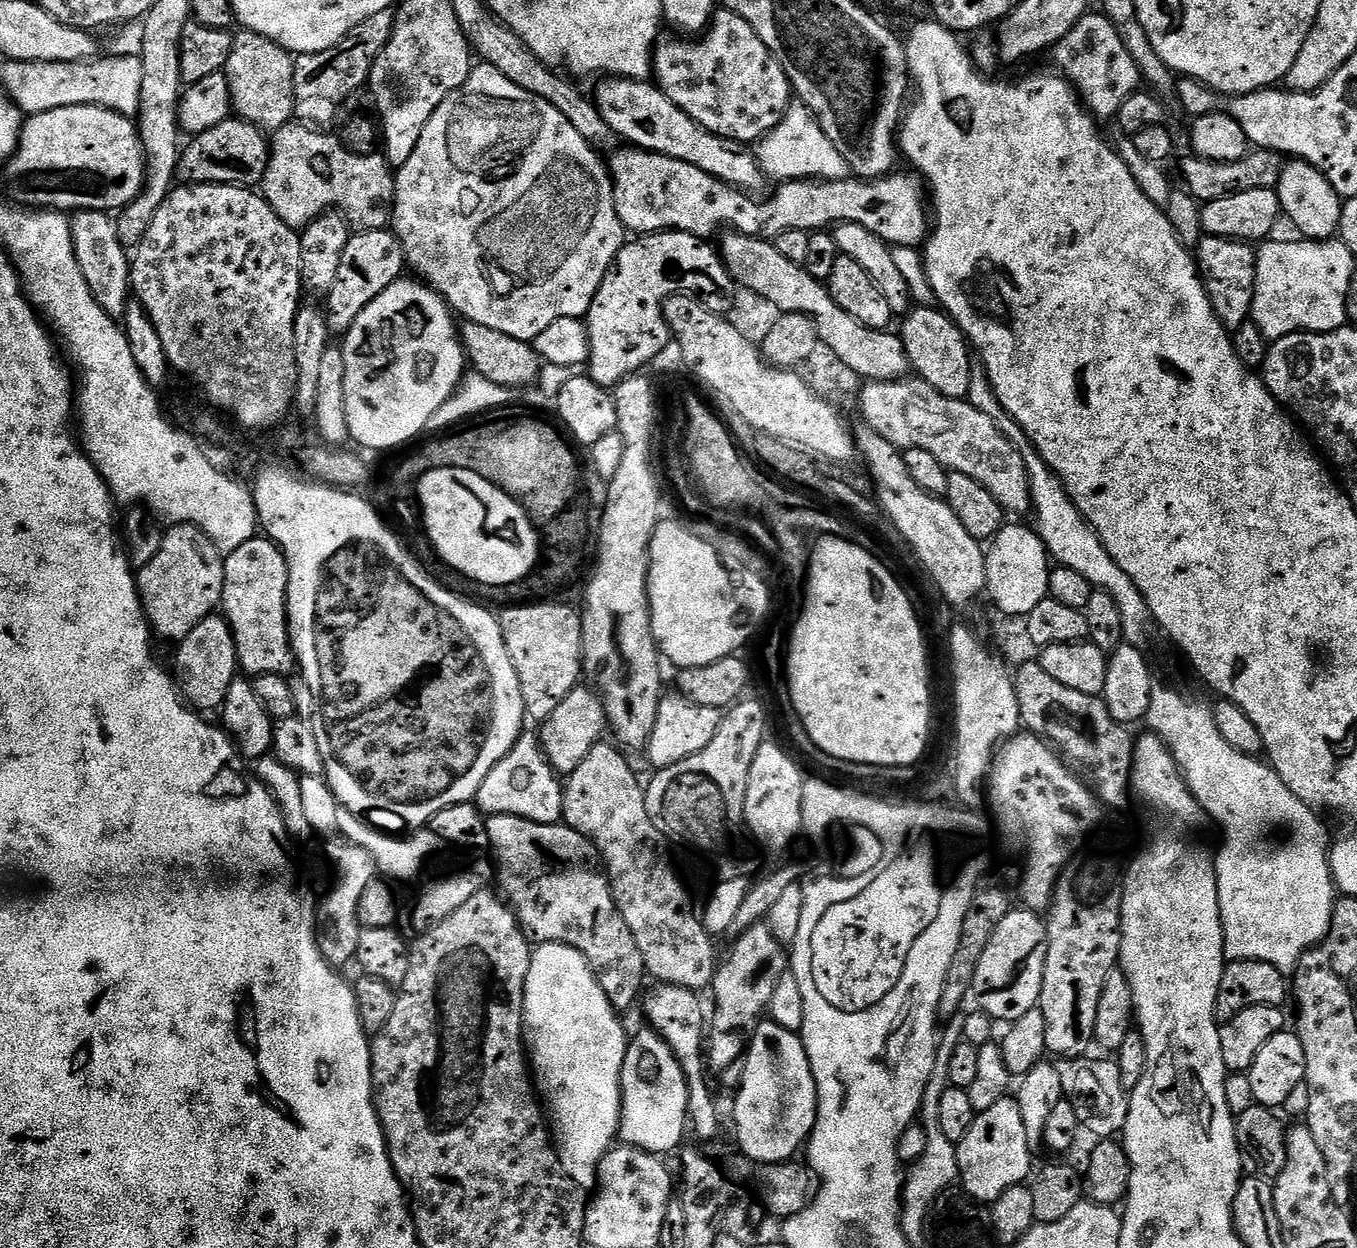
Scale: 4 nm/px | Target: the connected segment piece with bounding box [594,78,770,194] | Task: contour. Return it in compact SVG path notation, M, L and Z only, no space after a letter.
M604 78L596 88L594 103L621 141L644 149L645 152L657 152L670 158L678 158L678 162L690 162L690 166L698 166L698 170L706 170L706 174L714 174L722 182L732 184L735 188L749 194L760 194L769 177L765 176L760 161L745 145L733 140L723 140L720 136L710 134L690 114L686 114L655 83L642 80L626 80L623 78Z

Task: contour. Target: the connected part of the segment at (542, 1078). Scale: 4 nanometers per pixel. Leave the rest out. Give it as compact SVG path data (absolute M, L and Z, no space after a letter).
M537 944L533 947L530 958L530 974L526 974L526 986L524 987L524 1038L526 1045L526 1055L530 1061L530 1071L534 1077L534 1083L542 1097L543 1107L550 1117L550 1131L552 1139L556 1145L556 1153L560 1155L562 1166L566 1174L581 1190L595 1189L596 1175L600 1169L600 1163L607 1153L614 1147L618 1140L620 1130L620 1083L622 1082L622 1070L624 1069L624 1059L628 1053L630 1043L629 1033L624 1033L626 1024L618 1015L612 1003L609 1002L602 986L596 981L596 976L592 972L592 967L586 962L586 958L578 950L574 950L569 944Z

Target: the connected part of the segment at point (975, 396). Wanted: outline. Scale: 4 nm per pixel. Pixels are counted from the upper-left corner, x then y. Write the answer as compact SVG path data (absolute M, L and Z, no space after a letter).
M973 367L972 381L966 399L978 410L982 410L982 414L989 416L994 422L994 426L998 426L998 430L1002 430L1002 434L1010 443L1019 446L1029 474L1032 512L1034 517L1036 516L1034 531L1040 535L1040 540L1044 543L1049 557L1061 568L1078 570L1078 574L1083 574L1091 582L1093 589L1114 598L1118 610L1122 610L1122 630L1125 641L1129 644L1144 646L1148 640L1148 624L1150 625L1148 603L1144 600L1144 596L1138 590L1138 586L1134 586L1134 582L1130 582L1130 574L1126 574L1126 570L1122 570L1122 566L1118 566L1118 562L1114 562L1114 558L1110 558L1110 554L1104 543L1098 538L1098 534L1086 522L1086 518L1078 510L1078 506L1074 506L1070 494L1064 489L1064 483L1050 471L1043 458L1037 454L1036 448L1029 442L1030 438L1024 433L1022 426L1018 426L1018 422L1014 422L1014 418L1010 418L1010 414L1006 414L1006 410L992 389L983 367Z

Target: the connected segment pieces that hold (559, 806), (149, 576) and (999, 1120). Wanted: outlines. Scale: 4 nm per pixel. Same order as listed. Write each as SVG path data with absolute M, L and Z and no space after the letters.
M532 734L521 735L516 745L486 774L482 786L476 791L474 803L485 817L490 816L517 816L526 818L530 822L539 824L558 824L564 819L564 789L561 777L552 768L552 763L548 761L544 749L540 743L539 735Z
M173 524L164 533L162 550L158 550L157 556L145 568L139 569L136 586L153 633L159 639L161 636L164 640L182 641L190 630L194 630L194 626L198 626L198 622L221 607L224 598L224 556L216 549L215 542L195 524Z
M1016 1099L994 1102L990 1110L977 1115L974 1126L970 1126L970 1134L956 1145L959 1187L981 1204L990 1206L1002 1198L1006 1190L1024 1184L1031 1177L1034 1171L1032 1152L1034 1148L1026 1138L1026 1125L1022 1123L1022 1110L1018 1110Z

